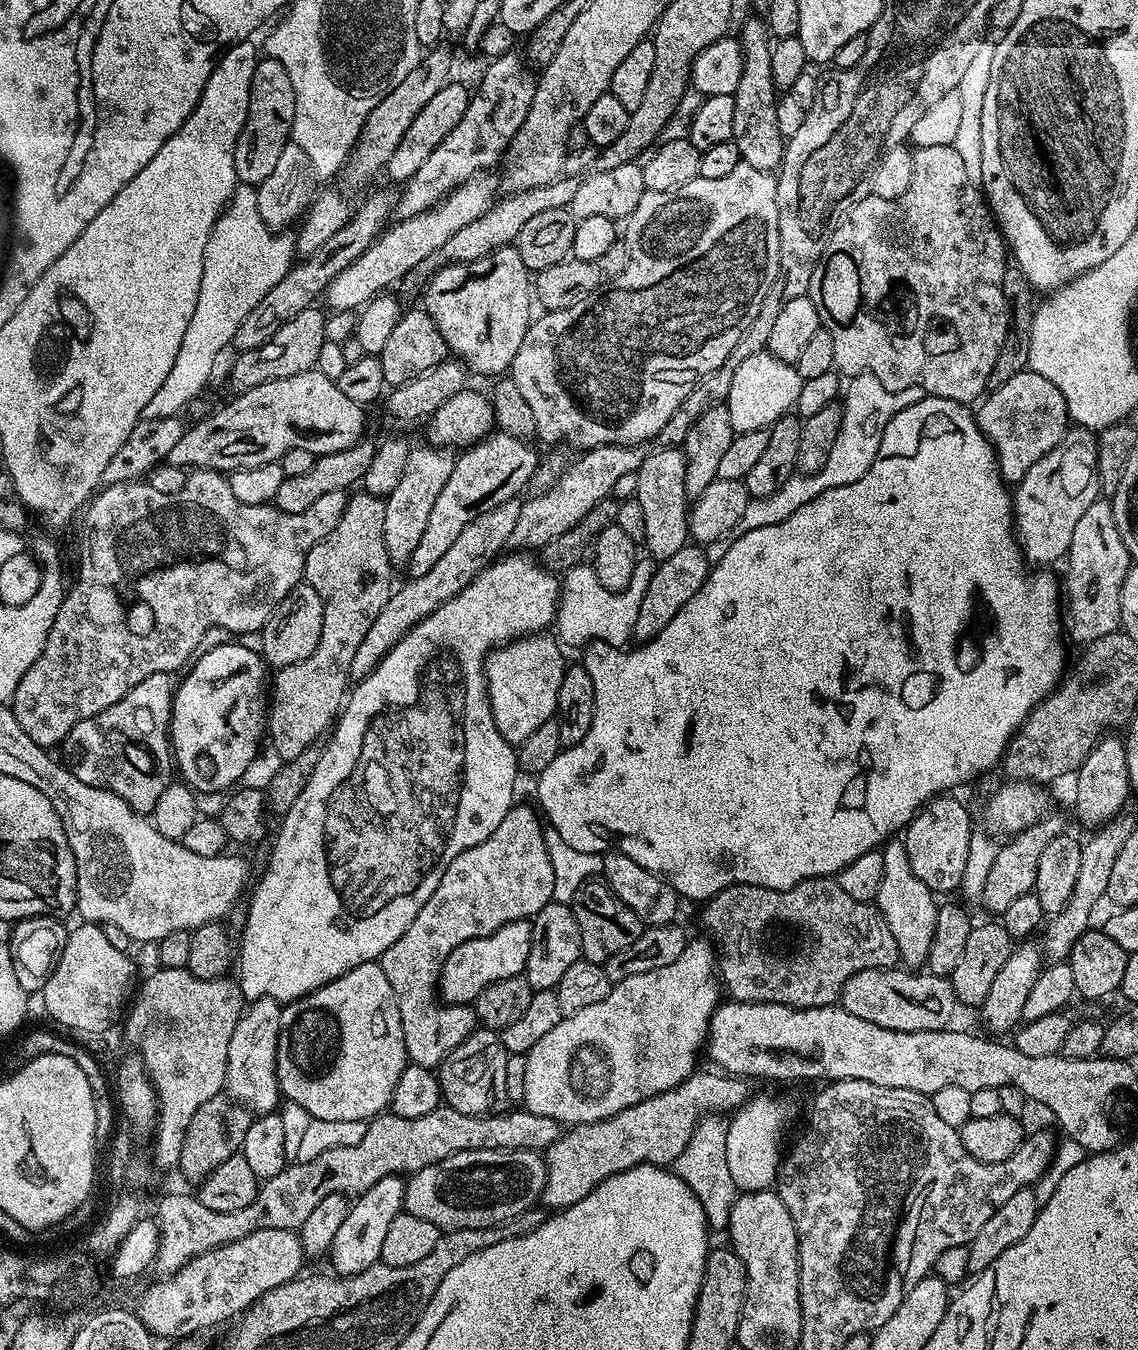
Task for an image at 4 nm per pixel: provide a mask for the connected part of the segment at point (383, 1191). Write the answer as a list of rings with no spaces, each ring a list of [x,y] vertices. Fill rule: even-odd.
[[[399,1175],[382,1178],[382,1182],[374,1182],[370,1190],[351,1201],[346,1219],[342,1226],[338,1226],[338,1234],[334,1234],[330,1249],[331,1271],[335,1275],[341,1277],[362,1274],[362,1270],[380,1263],[382,1241],[390,1230],[390,1222],[394,1222],[394,1218],[402,1211],[405,1181],[400,1179]]]

